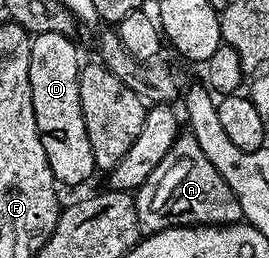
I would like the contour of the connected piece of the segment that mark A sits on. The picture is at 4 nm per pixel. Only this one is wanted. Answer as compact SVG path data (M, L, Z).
M182 131L171 150L163 154L159 166L136 189L137 221L142 233L152 234L168 228L191 228L198 224L235 224L242 219L239 198L225 179L211 166L192 132Z

